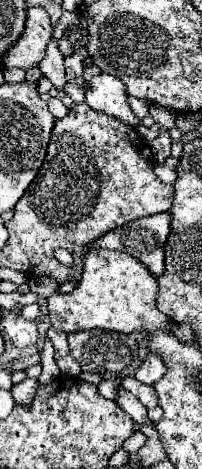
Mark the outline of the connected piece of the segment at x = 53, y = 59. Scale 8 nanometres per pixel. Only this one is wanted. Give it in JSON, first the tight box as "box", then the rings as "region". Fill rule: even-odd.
{"box":[40,38,67,88],"region":[[[52,38],[52,40],[48,42],[46,56],[44,56],[44,60],[40,62],[40,70],[42,70],[42,74],[44,74],[56,88],[62,88],[62,86],[67,83],[64,56],[62,56],[62,52],[58,50],[58,40],[56,40],[56,38]]]}

